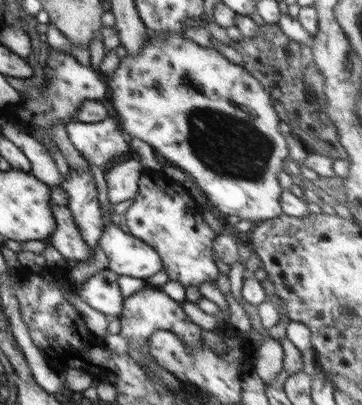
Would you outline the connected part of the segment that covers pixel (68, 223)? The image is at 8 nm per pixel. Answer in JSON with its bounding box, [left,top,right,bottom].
[49,202,90,261]

